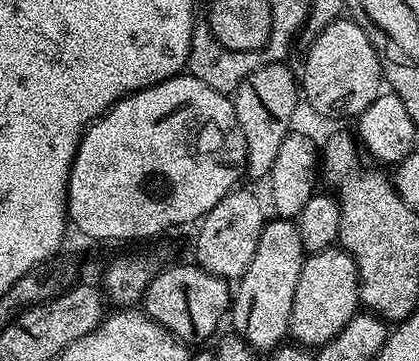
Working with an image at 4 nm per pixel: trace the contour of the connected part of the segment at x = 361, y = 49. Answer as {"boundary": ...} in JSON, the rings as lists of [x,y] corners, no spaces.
{"boundary":[[[343,16],[328,24],[320,36],[309,43],[306,63],[300,70],[300,90],[304,102],[326,118],[357,119],[377,98],[384,86],[382,65],[372,40],[364,36],[360,28],[349,17]]]}

